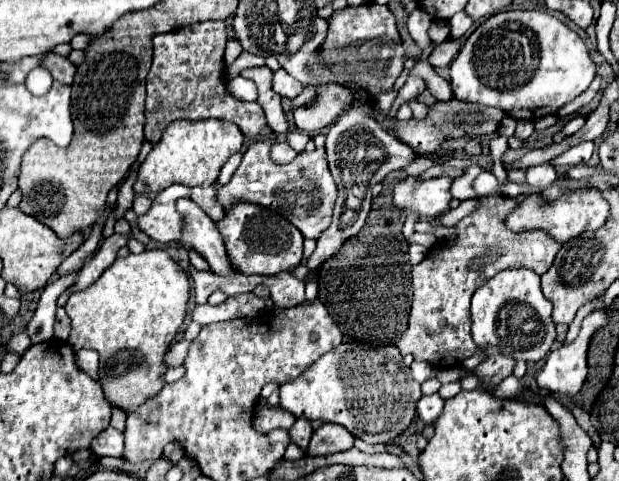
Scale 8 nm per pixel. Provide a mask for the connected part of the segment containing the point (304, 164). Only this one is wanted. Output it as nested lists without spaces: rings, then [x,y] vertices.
[[[257,141],[249,145],[233,179],[217,191],[219,203],[229,207],[235,201],[251,201],[269,209],[279,207],[279,213],[285,213],[285,219],[289,219],[305,239],[317,239],[317,235],[329,227],[333,203],[337,199],[337,187],[329,173],[325,149],[315,149],[311,153],[303,151],[287,165],[275,165],[269,157],[269,151],[271,141]]]

